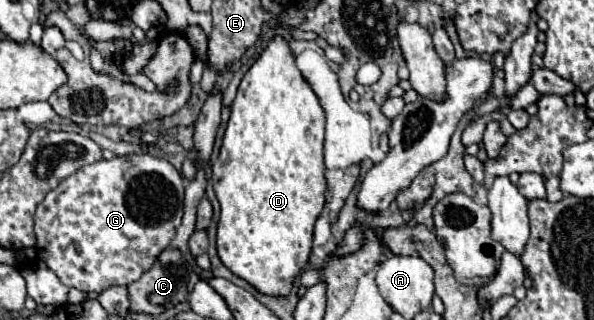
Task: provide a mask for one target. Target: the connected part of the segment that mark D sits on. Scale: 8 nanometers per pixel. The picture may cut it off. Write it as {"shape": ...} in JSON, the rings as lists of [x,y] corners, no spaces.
{"shape":[[[276,36],[252,68],[244,74],[238,94],[230,106],[232,114],[222,138],[218,162],[212,166],[214,192],[222,214],[218,220],[218,256],[222,264],[252,284],[266,296],[286,298],[292,290],[294,278],[302,272],[312,250],[314,222],[324,208],[324,112],[310,90],[308,82],[298,74],[294,56],[288,44]]]}

